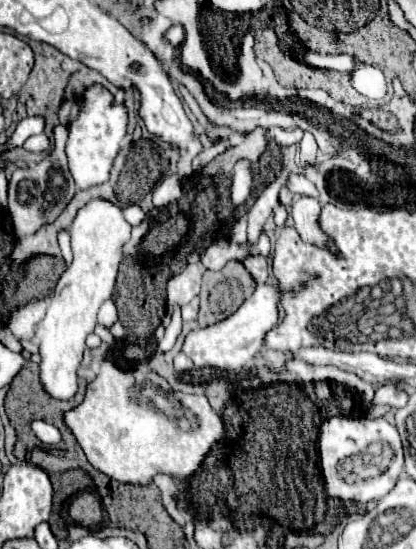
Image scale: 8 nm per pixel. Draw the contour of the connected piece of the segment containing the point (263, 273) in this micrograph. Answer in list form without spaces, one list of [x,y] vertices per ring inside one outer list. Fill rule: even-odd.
[[[249,255],[242,263],[256,281],[256,284],[266,283],[268,279],[268,263],[263,256]]]

